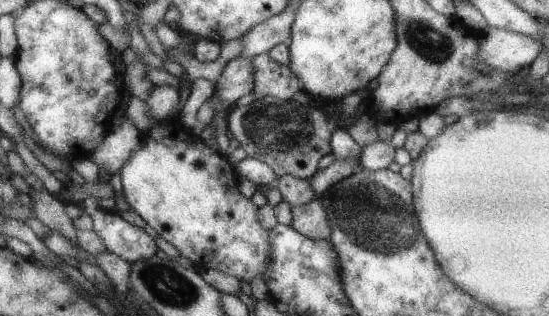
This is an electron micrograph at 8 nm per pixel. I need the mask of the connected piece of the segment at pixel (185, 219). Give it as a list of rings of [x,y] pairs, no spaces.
[[[172,81],[171,83],[165,86],[155,86],[152,88],[152,92],[150,96],[146,99],[145,103],[148,107],[148,114],[150,115],[150,120],[152,123],[147,128],[147,131],[142,135],[142,145],[138,147],[130,157],[126,159],[126,162],[122,165],[120,171],[120,180],[122,184],[122,194],[129,204],[129,207],[133,209],[133,211],[145,221],[155,233],[159,237],[163,237],[167,243],[171,243],[175,249],[177,249],[179,255],[186,257],[191,261],[194,265],[192,268],[195,271],[199,271],[201,274],[204,273],[205,270],[211,268],[216,269],[217,271],[221,271],[221,273],[225,273],[225,275],[232,275],[236,277],[240,284],[242,284],[243,288],[247,288],[248,282],[253,279],[253,277],[262,277],[264,275],[264,271],[268,266],[268,260],[270,259],[270,237],[269,230],[266,227],[261,225],[261,222],[258,218],[258,207],[251,201],[251,198],[244,197],[237,188],[237,175],[235,173],[235,169],[228,162],[228,160],[223,157],[219,152],[212,151],[209,147],[207,147],[199,135],[195,135],[190,129],[173,129],[171,127],[171,123],[173,120],[178,119],[177,112],[177,103],[179,102],[179,93],[177,92],[177,86]]]

